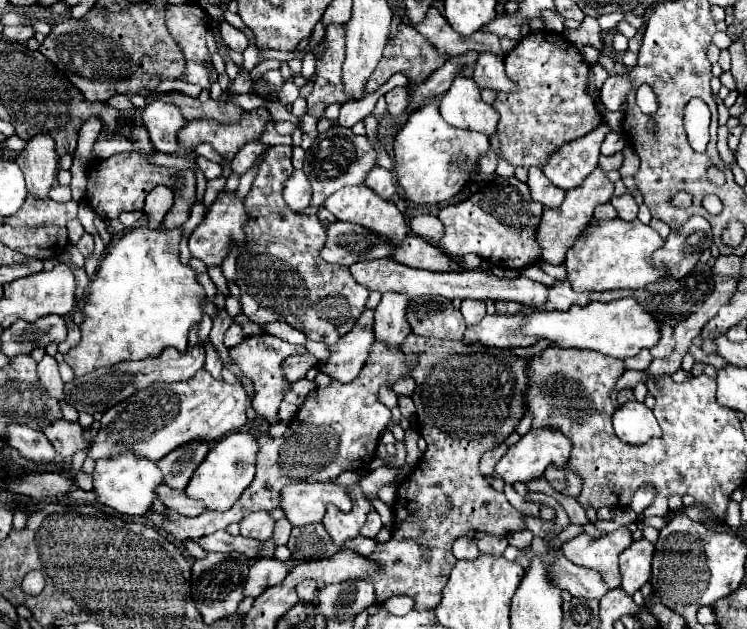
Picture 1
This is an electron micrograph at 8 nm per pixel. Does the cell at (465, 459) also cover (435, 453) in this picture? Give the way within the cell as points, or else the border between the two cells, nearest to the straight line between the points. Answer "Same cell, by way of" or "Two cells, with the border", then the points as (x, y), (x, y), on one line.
Same cell, by way of (450, 459)

